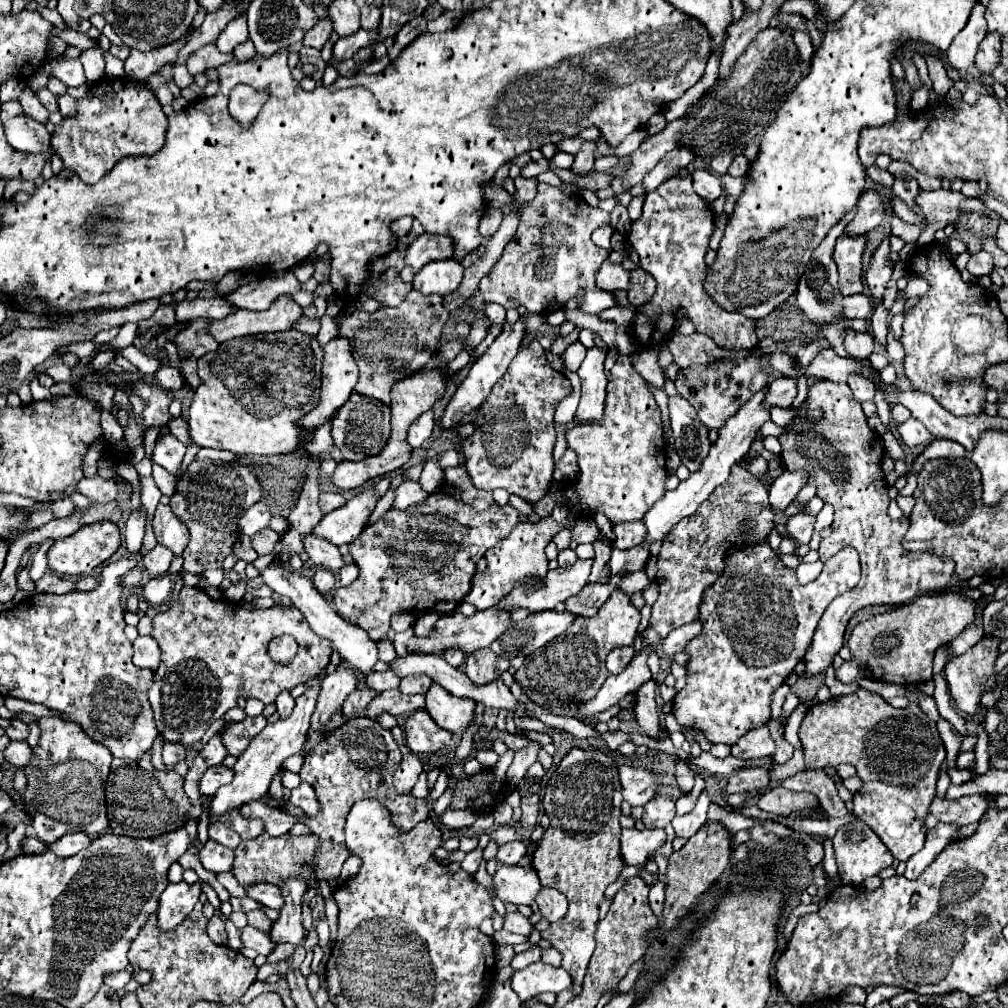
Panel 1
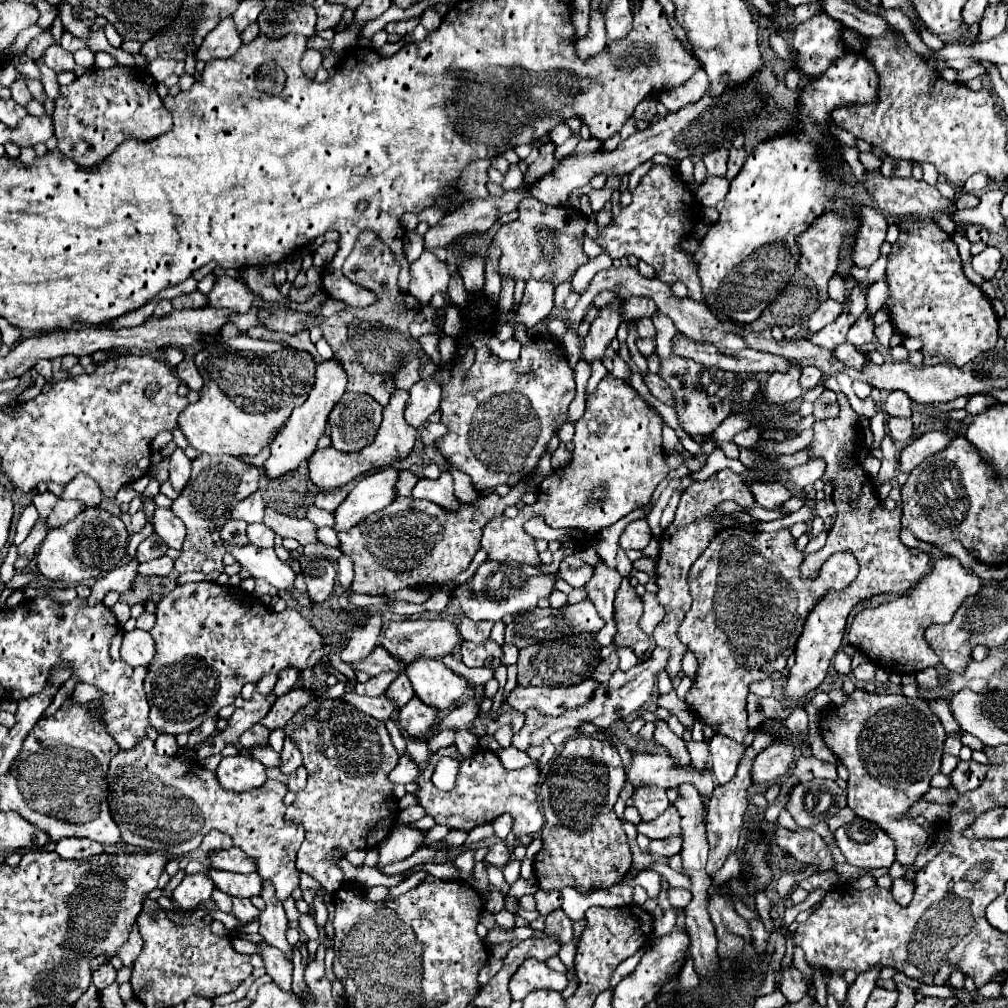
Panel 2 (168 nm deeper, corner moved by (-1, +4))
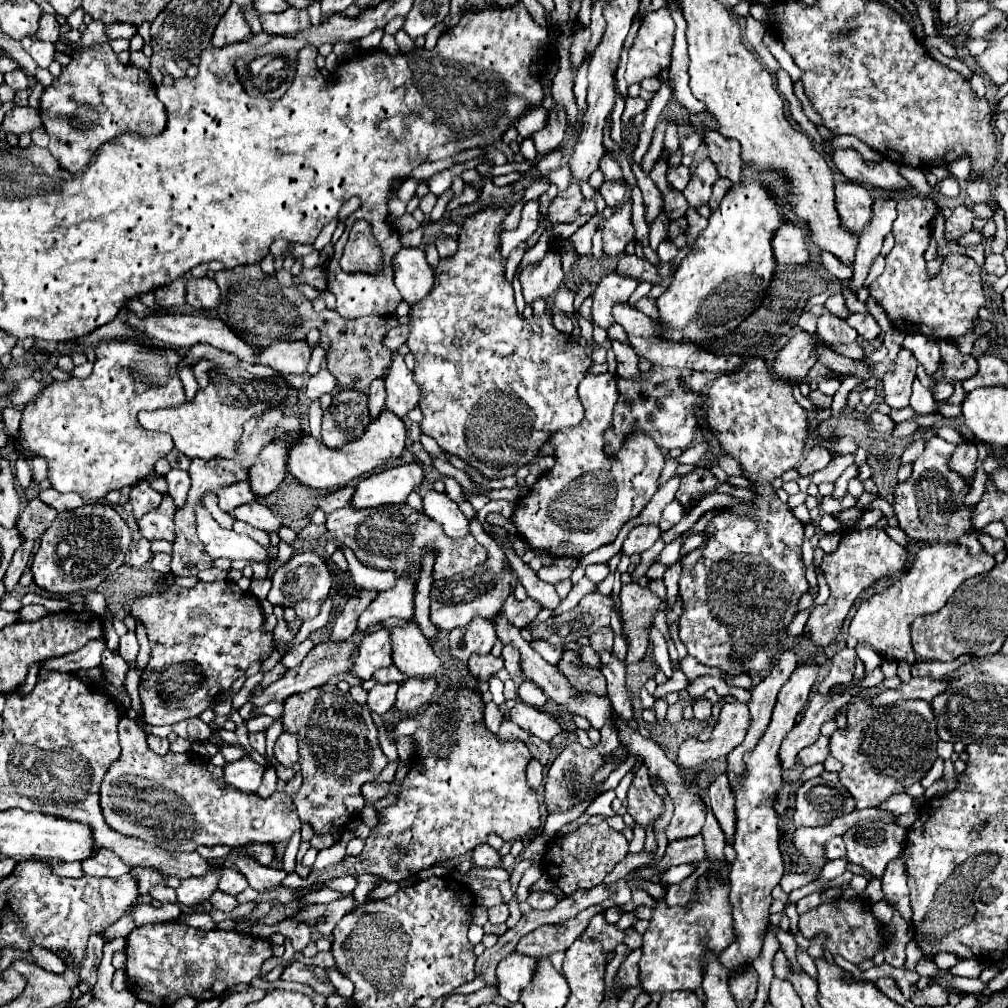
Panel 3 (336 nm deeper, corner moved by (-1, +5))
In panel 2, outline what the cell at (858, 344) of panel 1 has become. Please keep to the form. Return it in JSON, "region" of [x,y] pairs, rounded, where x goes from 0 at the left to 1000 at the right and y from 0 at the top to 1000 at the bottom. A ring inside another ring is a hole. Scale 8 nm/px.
{"region":[[[854,313],[846,322],[844,322],[844,326],[842,326],[842,330],[840,330],[840,338],[842,340],[846,340],[848,344],[852,344],[852,342],[856,342],[856,340],[864,340],[866,338],[866,316],[862,314],[862,313]]]}

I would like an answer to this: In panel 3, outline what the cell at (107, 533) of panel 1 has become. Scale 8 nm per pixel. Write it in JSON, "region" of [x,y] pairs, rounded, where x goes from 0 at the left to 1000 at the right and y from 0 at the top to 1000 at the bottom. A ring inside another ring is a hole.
{"region":[[[84,500],[76,506],[59,508],[57,518],[41,532],[41,542],[33,552],[31,567],[37,581],[55,587],[90,587],[110,567],[124,560],[130,544],[130,528],[122,514],[106,500]]]}

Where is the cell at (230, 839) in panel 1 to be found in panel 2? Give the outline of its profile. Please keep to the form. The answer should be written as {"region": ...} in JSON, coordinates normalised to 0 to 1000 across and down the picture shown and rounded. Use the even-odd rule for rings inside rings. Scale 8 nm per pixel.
{"region":[[[209,824],[209,826],[201,832],[201,836],[199,836],[197,842],[199,842],[201,846],[209,846],[209,844],[219,844],[219,842],[227,842],[227,840],[231,840],[227,828],[223,828],[223,826],[219,826],[219,824]]]}

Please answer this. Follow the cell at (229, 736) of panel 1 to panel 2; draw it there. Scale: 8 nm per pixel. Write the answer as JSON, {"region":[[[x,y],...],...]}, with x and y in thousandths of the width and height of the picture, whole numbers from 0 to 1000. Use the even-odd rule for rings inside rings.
{"region":[[[255,717],[249,723],[245,723],[237,735],[241,741],[261,741],[265,737],[265,731],[267,731],[267,723]]]}

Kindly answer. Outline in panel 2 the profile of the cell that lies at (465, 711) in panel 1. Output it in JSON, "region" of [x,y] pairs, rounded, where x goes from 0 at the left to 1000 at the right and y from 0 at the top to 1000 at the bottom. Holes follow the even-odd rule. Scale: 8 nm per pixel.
{"region":[[[410,654],[410,658],[402,662],[402,668],[410,680],[412,689],[420,697],[438,705],[449,703],[463,682],[463,676],[451,670],[436,654]]]}

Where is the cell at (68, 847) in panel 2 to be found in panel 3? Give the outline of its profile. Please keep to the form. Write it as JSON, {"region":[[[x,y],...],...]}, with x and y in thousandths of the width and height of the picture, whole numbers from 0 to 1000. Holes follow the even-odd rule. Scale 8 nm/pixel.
{"region":[[[96,843],[92,849],[80,853],[82,865],[88,869],[122,869],[126,867],[130,861],[124,859],[110,843]]]}

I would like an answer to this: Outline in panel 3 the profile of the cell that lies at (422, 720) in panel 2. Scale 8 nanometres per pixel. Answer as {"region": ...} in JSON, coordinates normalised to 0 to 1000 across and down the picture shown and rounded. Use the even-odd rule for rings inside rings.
{"region":[[[402,675],[398,679],[398,685],[394,687],[394,704],[402,706],[402,708],[410,708],[418,702],[422,702],[424,698],[428,698],[430,687],[432,687],[434,679],[432,677],[418,677],[414,675]]]}

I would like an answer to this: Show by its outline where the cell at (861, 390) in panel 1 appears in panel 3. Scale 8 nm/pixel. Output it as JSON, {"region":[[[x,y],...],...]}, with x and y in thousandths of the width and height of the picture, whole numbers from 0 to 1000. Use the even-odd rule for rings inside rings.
{"region":[[[818,310],[811,319],[811,333],[820,343],[834,343],[850,337],[850,329],[840,323],[838,317],[826,313],[824,310]]]}

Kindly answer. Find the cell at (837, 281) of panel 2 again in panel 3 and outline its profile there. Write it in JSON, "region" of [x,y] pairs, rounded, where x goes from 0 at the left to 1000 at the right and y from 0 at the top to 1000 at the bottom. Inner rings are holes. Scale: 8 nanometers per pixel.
{"region":[[[826,292],[826,294],[822,294],[822,298],[818,300],[818,306],[820,306],[824,312],[834,313],[836,317],[842,313],[842,308],[838,306],[838,296],[836,296],[834,292]]]}

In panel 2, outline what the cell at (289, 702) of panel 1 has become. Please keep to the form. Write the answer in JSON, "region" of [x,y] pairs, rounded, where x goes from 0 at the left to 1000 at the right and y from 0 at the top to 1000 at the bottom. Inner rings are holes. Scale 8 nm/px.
{"region":[[[287,662],[287,666],[279,666],[277,676],[275,676],[273,684],[271,684],[271,686],[273,686],[273,689],[275,689],[275,691],[279,691],[279,689],[283,689],[285,686],[289,686],[289,682],[291,682],[291,678],[293,678],[295,670],[297,670],[297,666],[291,666],[291,662]]]}

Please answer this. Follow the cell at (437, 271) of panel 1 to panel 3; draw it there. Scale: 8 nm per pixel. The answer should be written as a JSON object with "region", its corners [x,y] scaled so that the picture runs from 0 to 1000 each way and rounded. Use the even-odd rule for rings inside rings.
{"region":[[[398,246],[390,266],[392,284],[404,302],[418,300],[432,284],[432,266],[424,260],[420,246]]]}

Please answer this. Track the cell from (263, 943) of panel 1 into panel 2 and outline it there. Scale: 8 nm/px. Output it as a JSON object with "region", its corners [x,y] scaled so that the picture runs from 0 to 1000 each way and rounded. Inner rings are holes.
{"region":[[[259,936],[259,949],[263,953],[263,961],[265,967],[281,981],[281,983],[289,983],[289,967],[291,967],[291,955],[287,951],[283,951],[283,947],[279,943],[275,943],[273,939],[267,939],[265,936]]]}

